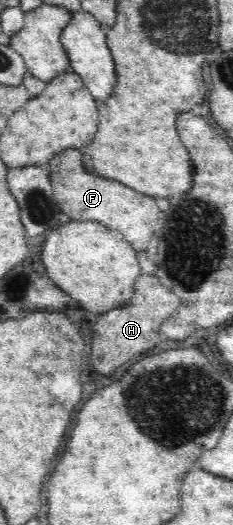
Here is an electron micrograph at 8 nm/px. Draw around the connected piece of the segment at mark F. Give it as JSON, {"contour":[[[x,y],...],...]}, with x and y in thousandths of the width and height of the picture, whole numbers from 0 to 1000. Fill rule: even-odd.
{"contour":[[[318,282],[253,290],[215,305],[206,316],[232,377],[275,408],[318,421],[403,419],[472,436],[532,446],[575,476],[627,476],[644,453],[670,442],[678,408],[687,400],[644,373],[605,366],[575,366],[571,358],[541,358],[498,343],[455,343],[386,330],[361,320],[352,293]]]}

